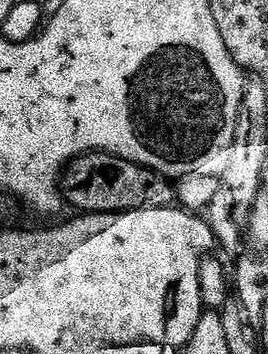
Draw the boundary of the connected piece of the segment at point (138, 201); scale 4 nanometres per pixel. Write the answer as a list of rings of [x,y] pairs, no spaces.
[[[90,150],[67,165],[61,179],[66,205],[76,206],[84,214],[113,214],[144,206],[170,206],[176,201],[175,186],[162,171],[110,154],[108,150]]]

